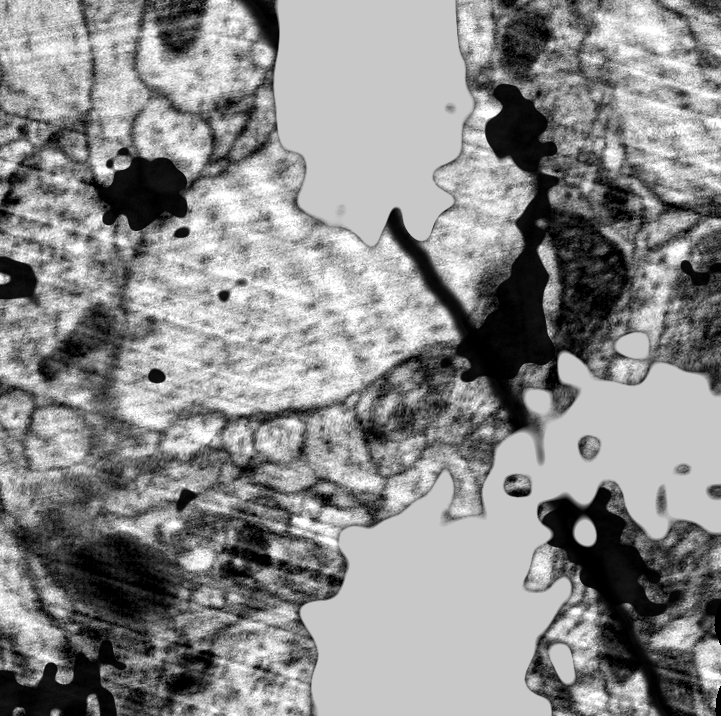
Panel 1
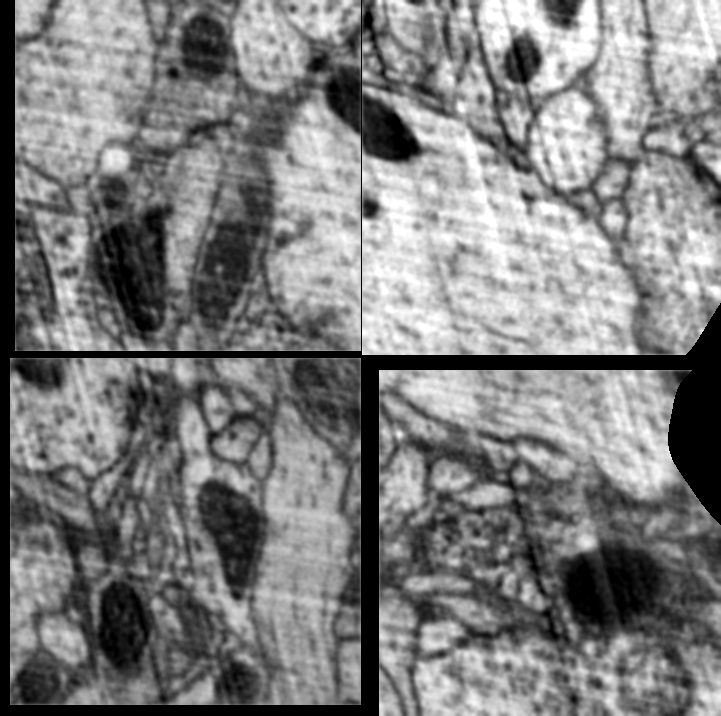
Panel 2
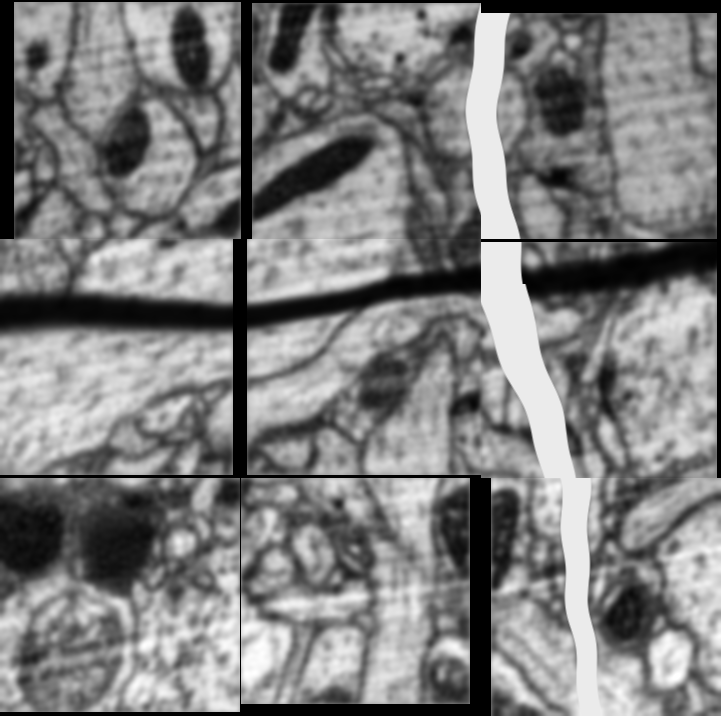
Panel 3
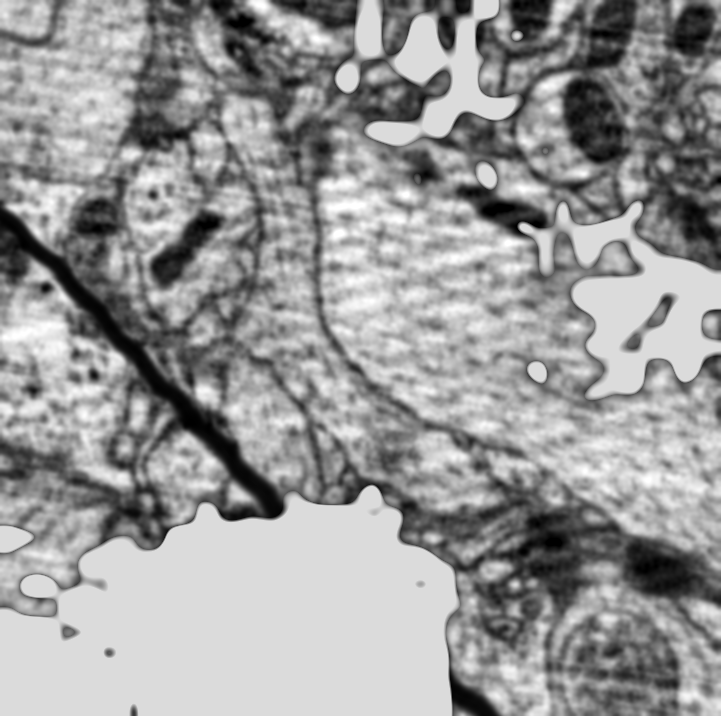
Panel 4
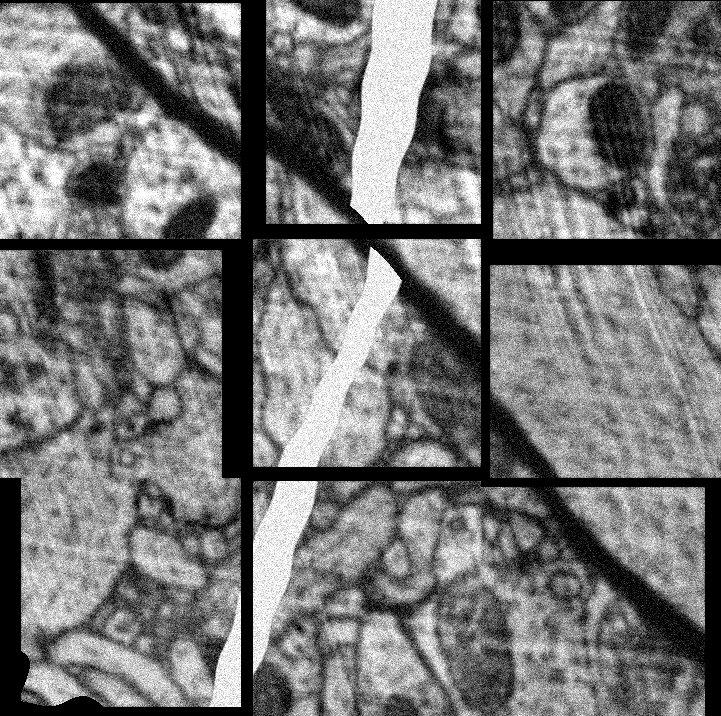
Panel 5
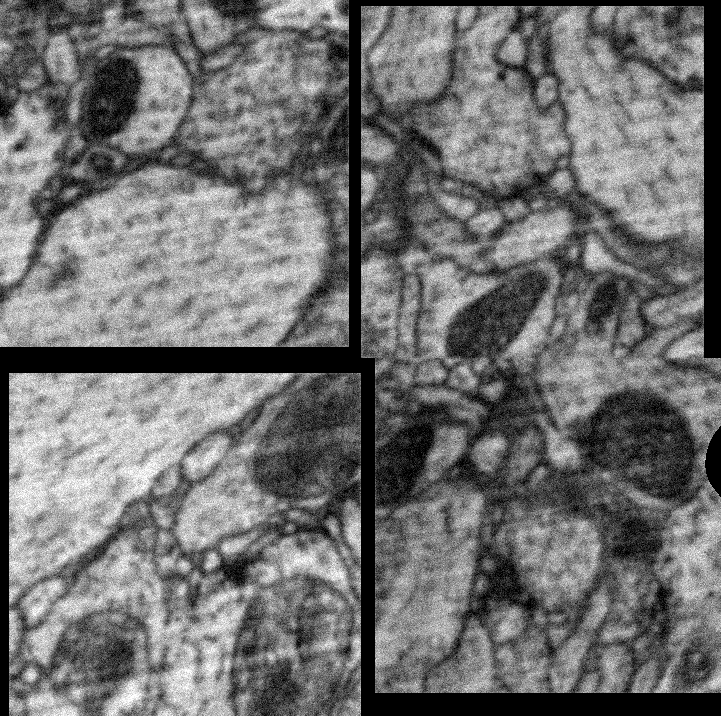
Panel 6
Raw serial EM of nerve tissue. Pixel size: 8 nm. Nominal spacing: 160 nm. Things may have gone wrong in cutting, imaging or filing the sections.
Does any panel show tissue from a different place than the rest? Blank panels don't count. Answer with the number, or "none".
none

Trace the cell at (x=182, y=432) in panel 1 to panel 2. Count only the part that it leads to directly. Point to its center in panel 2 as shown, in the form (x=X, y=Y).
(x=555, y=465)

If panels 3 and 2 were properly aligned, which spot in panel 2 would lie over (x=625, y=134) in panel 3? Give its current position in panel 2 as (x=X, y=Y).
(x=130, y=84)

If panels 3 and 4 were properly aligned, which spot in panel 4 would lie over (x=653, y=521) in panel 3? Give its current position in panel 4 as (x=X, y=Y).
(x=99, y=524)

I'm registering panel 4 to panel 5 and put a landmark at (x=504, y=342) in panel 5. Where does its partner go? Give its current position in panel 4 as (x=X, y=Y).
(x=485, y=304)

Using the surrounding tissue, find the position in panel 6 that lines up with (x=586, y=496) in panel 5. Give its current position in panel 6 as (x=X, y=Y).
(x=130, y=482)

